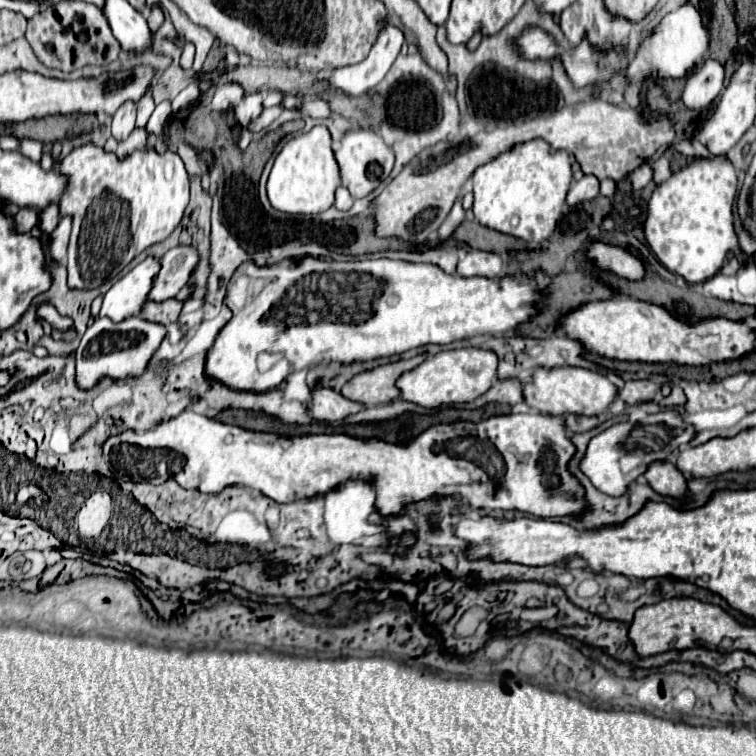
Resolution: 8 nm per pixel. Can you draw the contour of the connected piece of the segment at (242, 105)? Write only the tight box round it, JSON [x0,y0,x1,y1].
[234,93,263,126]

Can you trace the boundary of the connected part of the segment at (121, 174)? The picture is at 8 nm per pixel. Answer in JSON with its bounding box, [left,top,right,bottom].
[41,142,189,288]

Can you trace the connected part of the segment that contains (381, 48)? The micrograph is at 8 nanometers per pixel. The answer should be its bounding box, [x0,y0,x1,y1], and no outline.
[325,26,405,96]

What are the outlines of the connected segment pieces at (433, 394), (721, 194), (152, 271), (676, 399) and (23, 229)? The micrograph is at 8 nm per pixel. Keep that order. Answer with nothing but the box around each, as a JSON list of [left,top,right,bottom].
[[397,348,499,408],[643,156,749,282],[99,256,161,322],[659,388,685,408],[15,208,37,234]]

